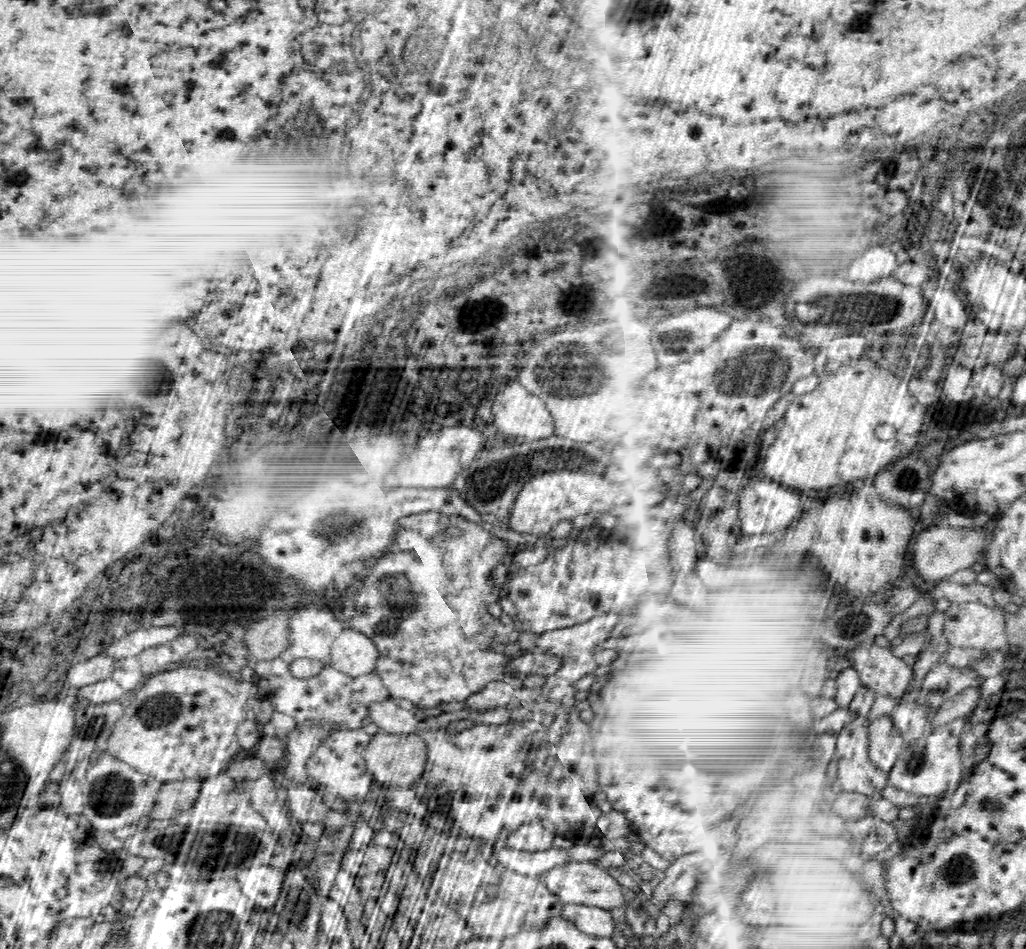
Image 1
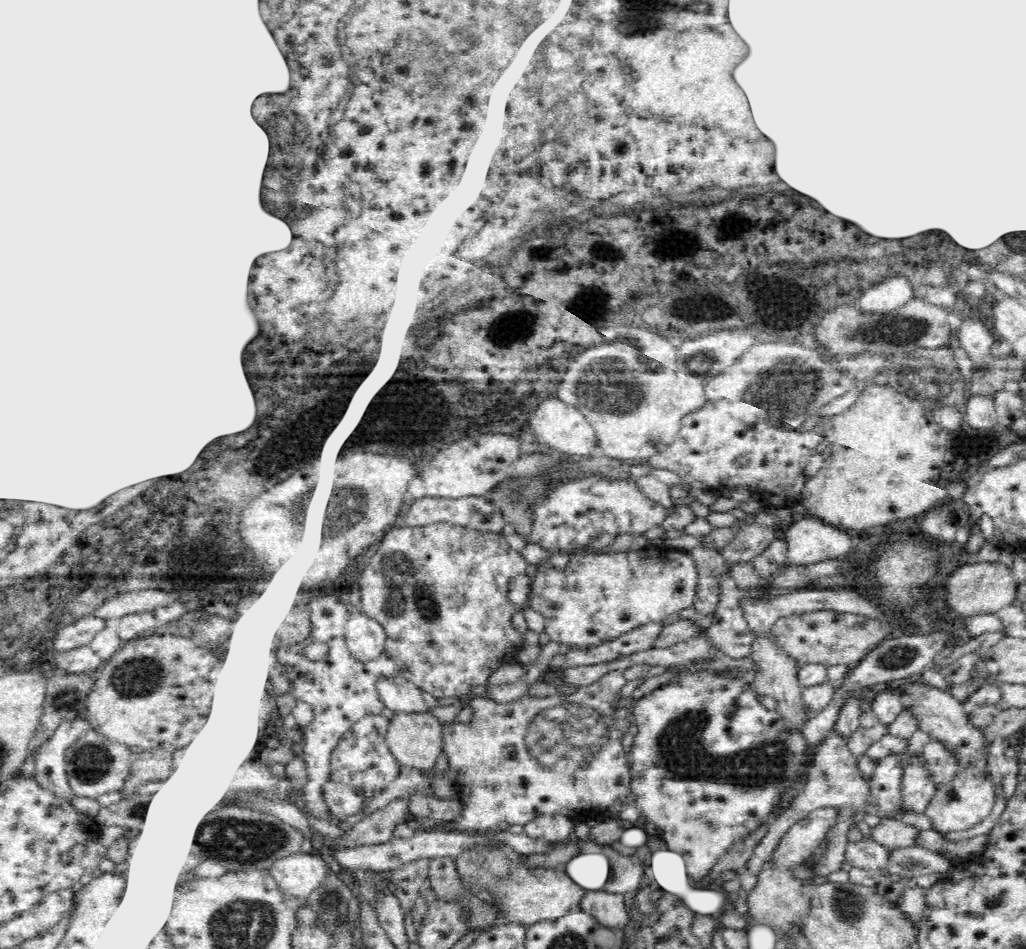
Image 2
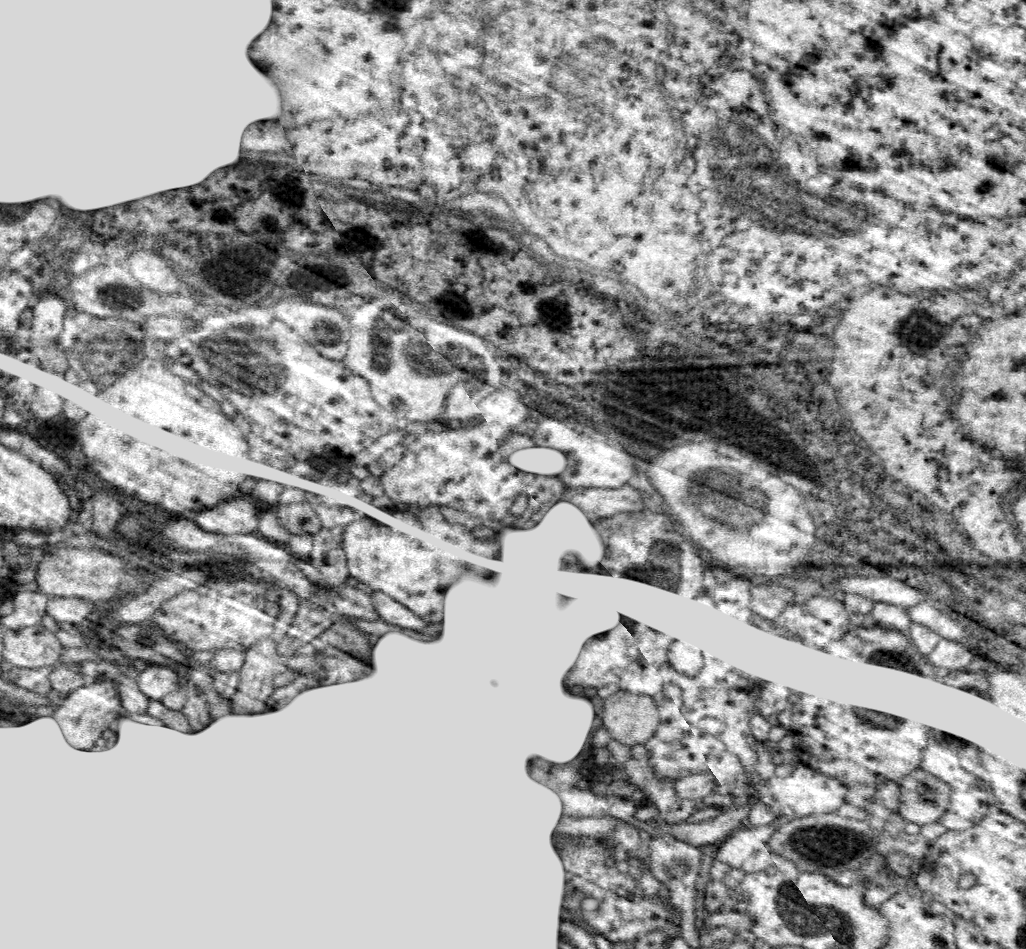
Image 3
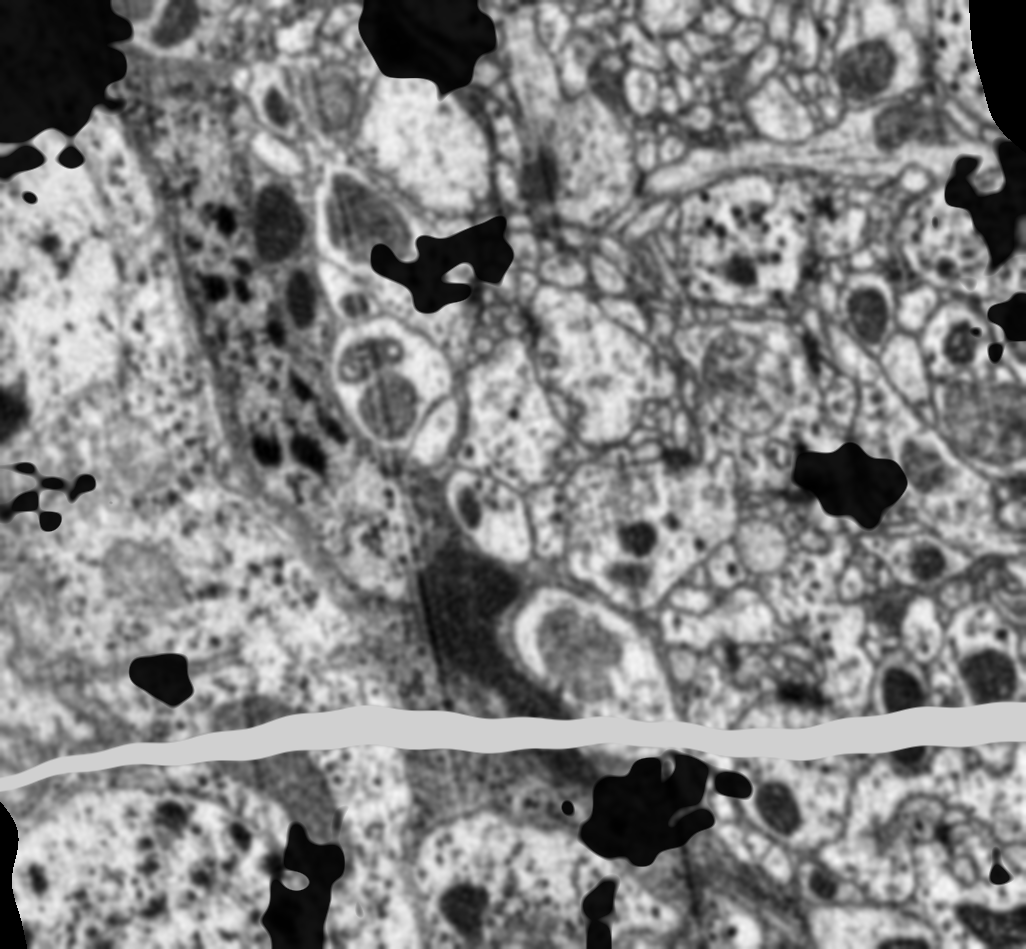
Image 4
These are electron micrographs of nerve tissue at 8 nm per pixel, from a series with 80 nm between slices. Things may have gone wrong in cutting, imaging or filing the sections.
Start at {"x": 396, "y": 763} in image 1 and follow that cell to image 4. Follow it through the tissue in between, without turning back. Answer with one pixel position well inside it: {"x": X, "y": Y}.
{"x": 764, "y": 543}

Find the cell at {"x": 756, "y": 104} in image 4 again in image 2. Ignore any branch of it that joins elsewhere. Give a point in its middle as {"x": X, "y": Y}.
{"x": 795, "y": 850}

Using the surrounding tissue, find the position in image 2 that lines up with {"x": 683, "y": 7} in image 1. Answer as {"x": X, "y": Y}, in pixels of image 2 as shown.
{"x": 685, "y": 27}

